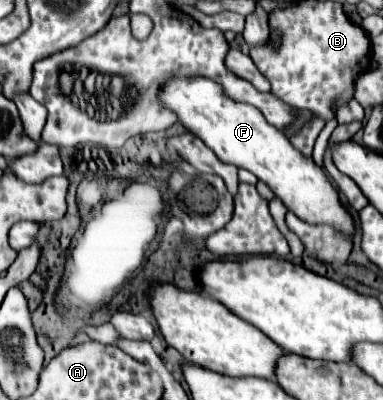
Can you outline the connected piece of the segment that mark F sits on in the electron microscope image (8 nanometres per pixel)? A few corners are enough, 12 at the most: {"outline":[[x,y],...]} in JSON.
{"outline":[[170,78],[158,100],[298,218],[354,234],[336,188],[258,108]]}

